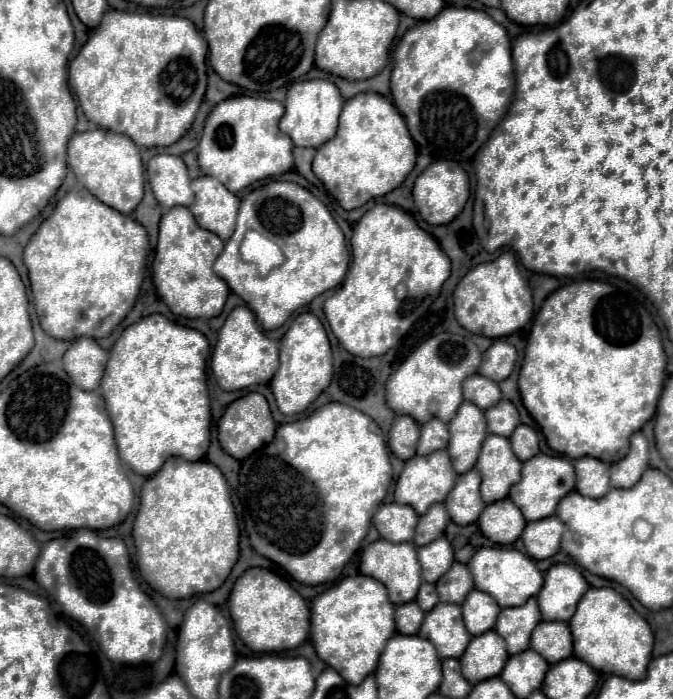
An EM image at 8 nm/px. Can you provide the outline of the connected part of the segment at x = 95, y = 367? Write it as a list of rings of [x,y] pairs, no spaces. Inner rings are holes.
[[[90,337],[76,339],[62,357],[68,377],[86,391],[94,391],[100,387],[106,361],[108,353]]]

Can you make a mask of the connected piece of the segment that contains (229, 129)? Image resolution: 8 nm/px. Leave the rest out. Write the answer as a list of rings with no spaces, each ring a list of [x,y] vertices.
[[[238,95],[218,103],[204,125],[202,139],[195,149],[204,175],[216,177],[228,191],[238,193],[254,181],[282,175],[294,167],[294,143],[278,129],[284,105],[274,99]]]

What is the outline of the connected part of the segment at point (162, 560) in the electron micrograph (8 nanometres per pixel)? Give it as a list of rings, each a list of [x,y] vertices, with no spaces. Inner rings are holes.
[[[182,457],[168,459],[164,467],[142,487],[132,537],[136,545],[136,561],[140,575],[160,595],[170,599],[188,599],[192,595],[216,591],[226,581],[238,559],[240,541],[236,513],[230,499],[230,487],[226,483],[224,473],[208,461],[190,463]]]

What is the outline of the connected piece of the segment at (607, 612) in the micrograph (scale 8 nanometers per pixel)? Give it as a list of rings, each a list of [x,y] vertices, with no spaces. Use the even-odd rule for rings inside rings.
[[[610,587],[588,589],[568,625],[574,637],[574,655],[578,659],[584,659],[600,673],[624,675],[626,679],[644,679],[644,671],[652,657],[652,629],[620,593]]]

